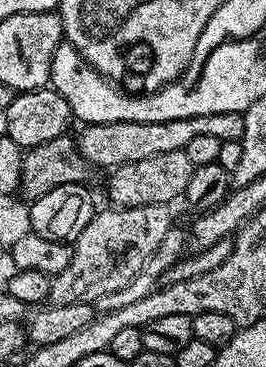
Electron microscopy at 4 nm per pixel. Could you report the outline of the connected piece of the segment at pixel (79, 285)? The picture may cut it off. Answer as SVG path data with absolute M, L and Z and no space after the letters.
M166 205L145 207L100 208L89 227L74 238L69 267L51 282L50 304L85 303L91 305L102 297L119 293L147 264L163 245L171 229L171 209Z

